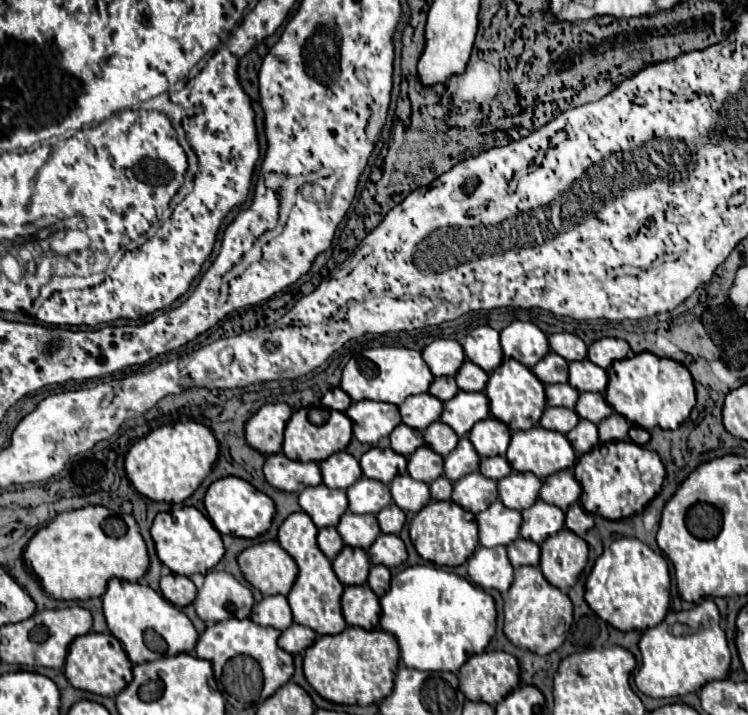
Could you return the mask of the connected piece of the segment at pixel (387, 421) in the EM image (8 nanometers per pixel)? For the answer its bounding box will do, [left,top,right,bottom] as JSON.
[345,401,401,445]

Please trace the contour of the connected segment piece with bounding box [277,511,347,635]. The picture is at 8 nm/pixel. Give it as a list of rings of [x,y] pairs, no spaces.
[[[305,511],[291,513],[279,525],[277,541],[295,559],[295,563],[299,567],[297,581],[293,583],[293,587],[287,595],[295,623],[303,623],[305,627],[311,627],[319,635],[335,635],[335,633],[343,631],[347,627],[343,613],[341,613],[341,603],[339,603],[343,585],[339,583],[337,575],[333,573],[329,559],[317,547],[317,527],[313,525],[311,517]]]

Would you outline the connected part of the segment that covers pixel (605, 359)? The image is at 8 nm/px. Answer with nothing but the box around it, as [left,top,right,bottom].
[587,337,629,369]

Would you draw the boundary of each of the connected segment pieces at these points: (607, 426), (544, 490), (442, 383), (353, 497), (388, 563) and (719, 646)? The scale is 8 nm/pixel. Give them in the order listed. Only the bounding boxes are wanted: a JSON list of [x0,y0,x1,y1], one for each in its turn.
[[599,413,629,443],[539,469,581,511],[429,377,459,401],[347,479,391,515],[367,533,407,569],[635,599,731,697]]

